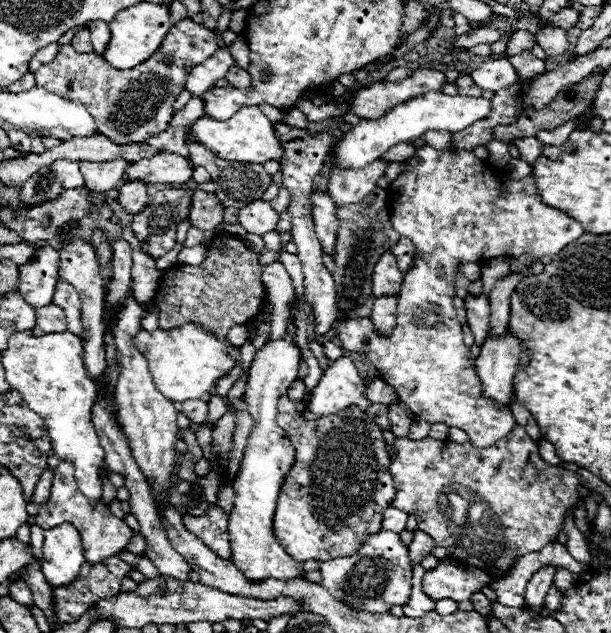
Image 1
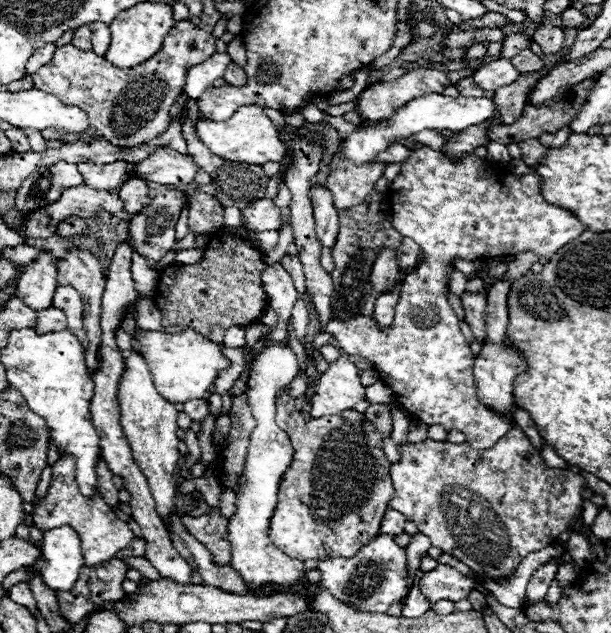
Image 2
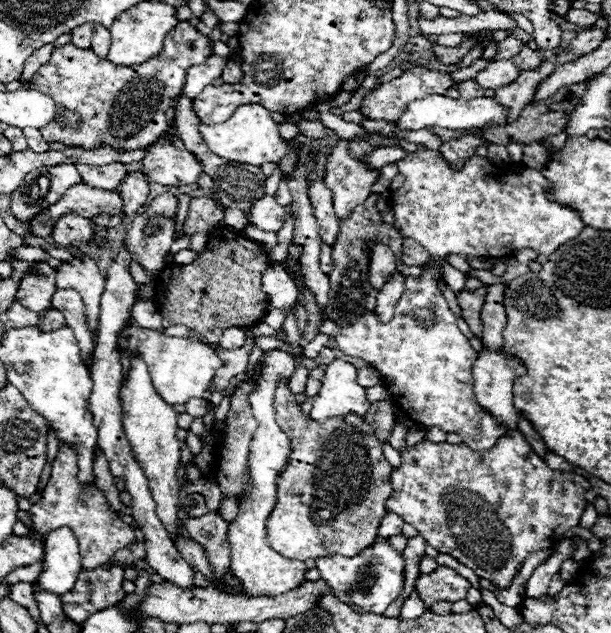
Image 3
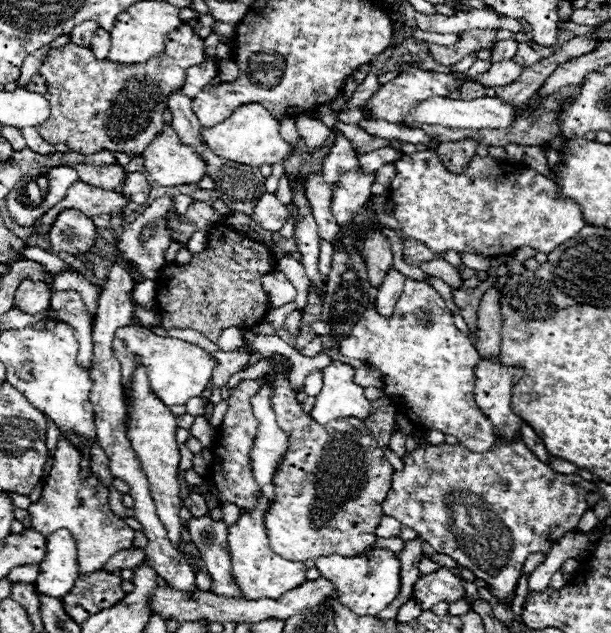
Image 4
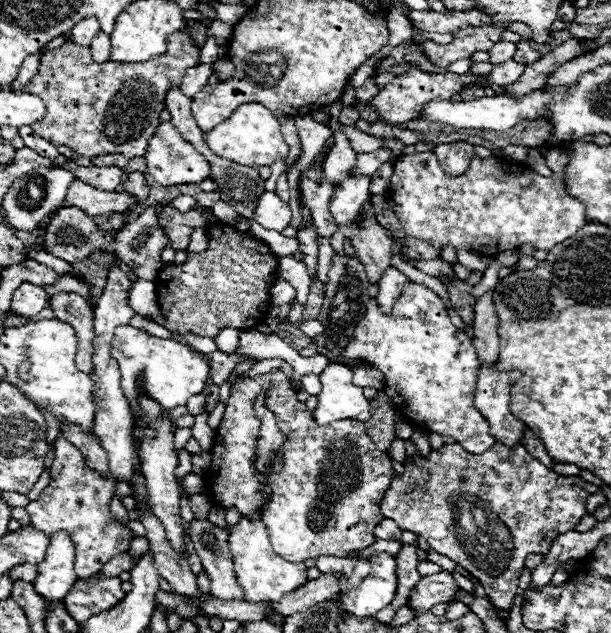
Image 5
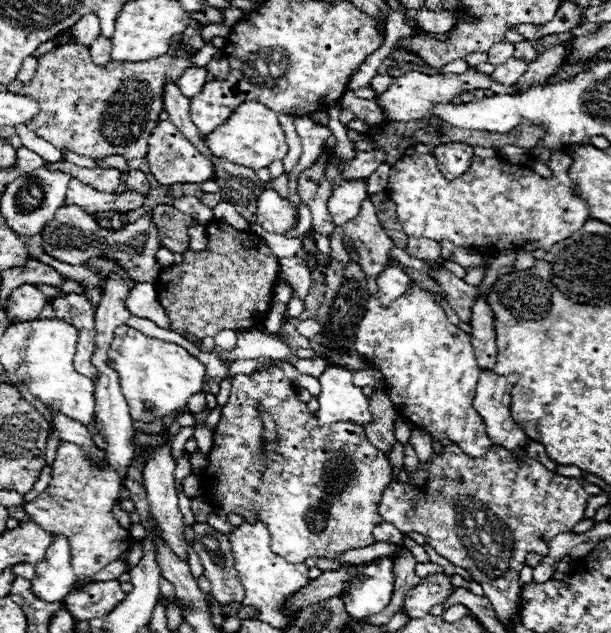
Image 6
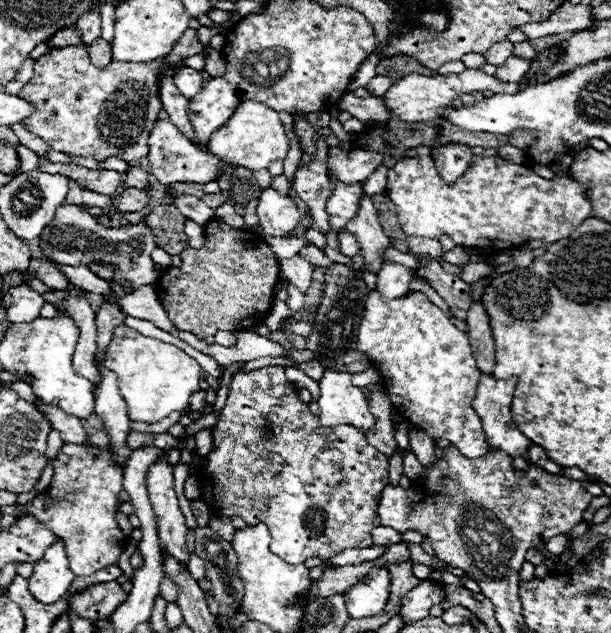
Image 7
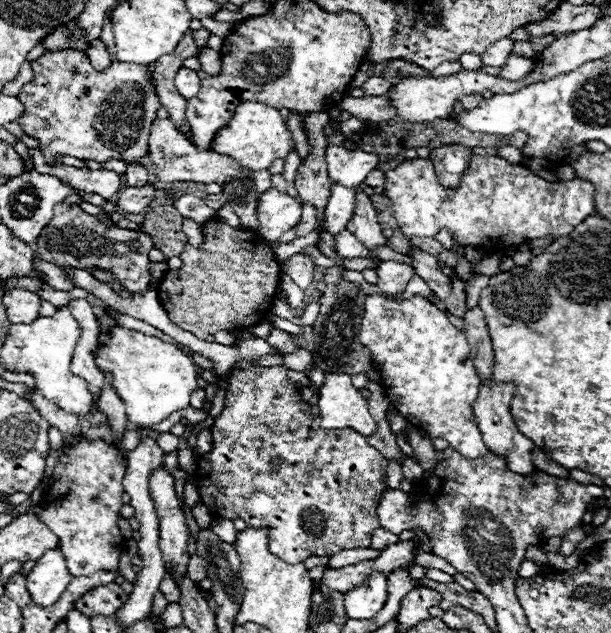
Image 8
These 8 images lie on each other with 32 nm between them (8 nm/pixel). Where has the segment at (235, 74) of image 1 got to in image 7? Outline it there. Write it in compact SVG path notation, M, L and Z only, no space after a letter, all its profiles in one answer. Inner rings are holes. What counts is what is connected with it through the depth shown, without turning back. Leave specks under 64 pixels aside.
M212 50L206 60L204 60L204 72L208 72L210 76L222 76L224 74L224 58L218 50Z

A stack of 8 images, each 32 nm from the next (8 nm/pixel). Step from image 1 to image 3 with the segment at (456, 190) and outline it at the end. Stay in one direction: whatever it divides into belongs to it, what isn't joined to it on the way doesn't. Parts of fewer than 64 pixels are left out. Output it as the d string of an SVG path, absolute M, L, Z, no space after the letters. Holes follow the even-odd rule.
M428 148L412 152L404 158L404 162L396 164L398 174L390 186L390 200L398 230L402 236L422 244L432 254L430 262L444 260L450 252L460 256L510 256L520 248L532 248L536 254L550 256L552 250L576 238L586 226L574 206L548 200L546 190L552 186L538 170L532 168L516 172L511 166L496 166L488 158L472 156L462 170L450 170L438 152ZM424 270L424 274L420 278L406 276L404 292L396 304L394 318L390 322L380 322L380 318L376 314L366 312L348 328L336 328L336 324L330 320L320 322L318 332L334 336L338 340L338 348L342 350L342 354L362 358L370 366L374 366L382 376L384 388L392 394L392 400L400 406L400 410L410 420L414 420L426 428L438 426L446 434L458 434L458 436L462 436L462 442L472 450L488 450L498 442L498 438L502 438L504 428L500 428L492 420L492 416L476 402L472 366L478 358L478 352L470 346L468 338L458 330L456 316L452 314L444 296L436 288L436 278L440 278L440 276L432 270Z

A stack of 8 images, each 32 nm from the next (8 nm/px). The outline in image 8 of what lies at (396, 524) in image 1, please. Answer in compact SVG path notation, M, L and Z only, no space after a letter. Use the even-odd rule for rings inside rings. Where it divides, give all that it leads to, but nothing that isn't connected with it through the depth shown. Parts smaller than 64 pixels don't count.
M376 528L372 532L372 548L376 548L376 550L382 550L382 548L386 548L390 544L396 544L396 542L398 542L398 536L384 530L384 528Z

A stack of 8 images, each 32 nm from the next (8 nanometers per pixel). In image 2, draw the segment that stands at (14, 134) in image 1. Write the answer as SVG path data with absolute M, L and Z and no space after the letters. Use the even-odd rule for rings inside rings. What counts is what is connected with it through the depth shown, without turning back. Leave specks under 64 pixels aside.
M10 128L10 130L6 130L4 134L8 134L14 152L26 152L26 150L30 150L30 144L28 144L28 138L26 138L24 130L20 130L20 128Z

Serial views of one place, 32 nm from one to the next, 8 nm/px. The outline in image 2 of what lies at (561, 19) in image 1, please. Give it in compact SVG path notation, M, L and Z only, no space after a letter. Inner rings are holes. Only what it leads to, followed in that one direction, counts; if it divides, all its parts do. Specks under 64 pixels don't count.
M568 8L566 12L560 14L560 18L566 26L580 26L586 22L586 14L582 10L576 10L576 8Z

